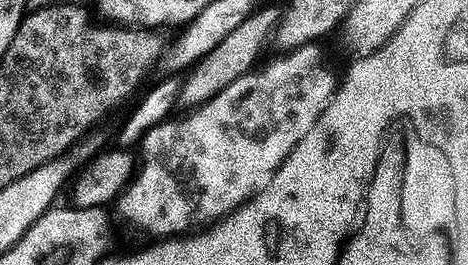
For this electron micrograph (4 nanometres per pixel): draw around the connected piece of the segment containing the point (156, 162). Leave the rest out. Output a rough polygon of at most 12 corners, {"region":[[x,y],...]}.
{"region":[[318,44],[149,130],[117,201],[175,239],[230,218],[340,88]]}

